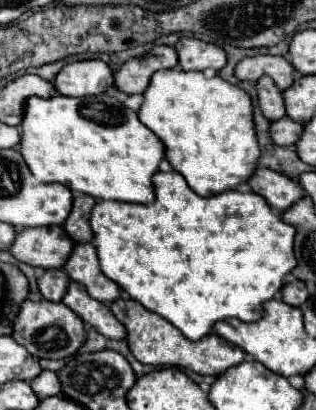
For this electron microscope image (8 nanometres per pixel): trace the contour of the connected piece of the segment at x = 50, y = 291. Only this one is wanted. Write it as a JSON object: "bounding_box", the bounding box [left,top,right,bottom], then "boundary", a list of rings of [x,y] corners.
{"bounding_box":[38,268,70,302],"boundary":[[[58,268],[58,270],[44,270],[38,276],[38,290],[40,290],[44,300],[60,302],[62,296],[66,294],[68,282],[70,282],[70,278],[64,274],[62,268]]]}

